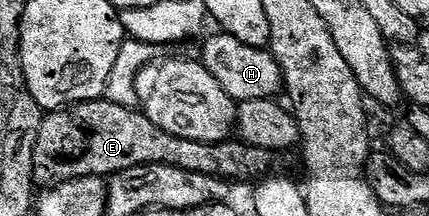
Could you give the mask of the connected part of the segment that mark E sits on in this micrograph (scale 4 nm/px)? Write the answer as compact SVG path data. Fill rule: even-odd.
M100 98L69 104L44 115L33 154L33 170L35 180L43 186L64 184L66 180L86 176L110 178L121 170L142 164L164 164L177 170L189 170L189 174L209 174L228 182L258 182L276 171L274 155L276 153L270 148L245 144L239 138L228 138L215 144L179 138L169 134L169 130L161 130L157 122L149 122L139 108L117 106Z

